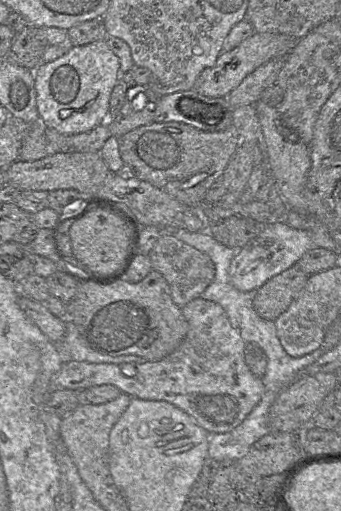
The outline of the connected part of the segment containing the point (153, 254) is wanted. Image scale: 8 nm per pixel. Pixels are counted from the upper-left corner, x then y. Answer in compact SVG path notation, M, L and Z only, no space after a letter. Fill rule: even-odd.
M163 231L148 253L152 270L159 272L167 281L171 297L176 305L183 308L190 301L201 297L212 283L216 269L211 258L196 248L177 239L173 231Z

